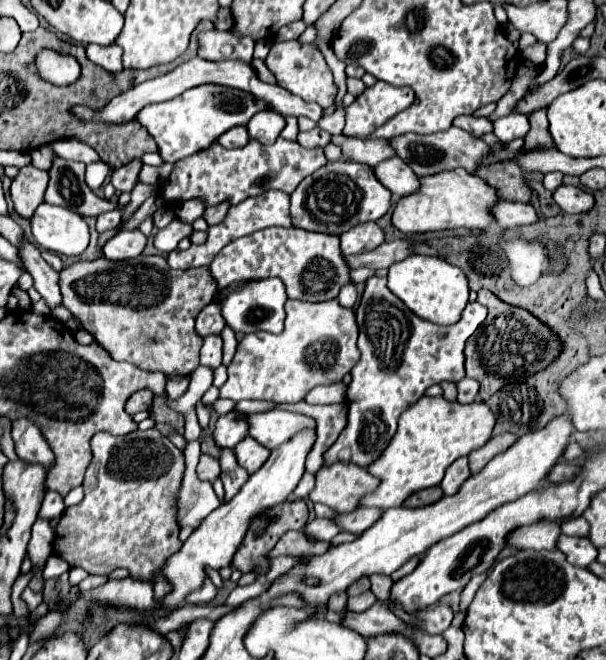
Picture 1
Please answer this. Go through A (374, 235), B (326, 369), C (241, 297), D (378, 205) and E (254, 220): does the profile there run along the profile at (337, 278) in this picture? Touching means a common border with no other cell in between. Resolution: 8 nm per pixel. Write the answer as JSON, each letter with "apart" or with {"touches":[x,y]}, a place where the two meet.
{"A":{"touches":[339,247]},"B":{"touches":[311,301]},"C":{"touches":[268,278]},"D":{"touches":[313,231]},"E":{"touches":[247,235]}}

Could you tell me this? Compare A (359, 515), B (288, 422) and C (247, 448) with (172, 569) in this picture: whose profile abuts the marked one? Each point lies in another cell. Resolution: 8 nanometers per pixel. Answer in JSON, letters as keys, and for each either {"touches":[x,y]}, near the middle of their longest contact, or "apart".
{"A":"apart","B":{"touches":[293,435]},"C":{"touches":[263,463]}}

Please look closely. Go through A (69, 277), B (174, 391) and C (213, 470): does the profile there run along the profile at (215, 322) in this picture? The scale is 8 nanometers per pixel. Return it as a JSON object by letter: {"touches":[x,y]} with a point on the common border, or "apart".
{"A":{"touches":[198,314]},"B":"apart","C":"apart"}

